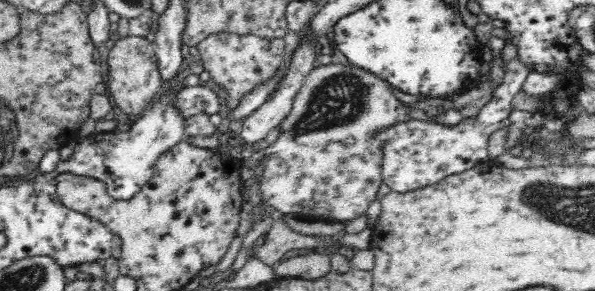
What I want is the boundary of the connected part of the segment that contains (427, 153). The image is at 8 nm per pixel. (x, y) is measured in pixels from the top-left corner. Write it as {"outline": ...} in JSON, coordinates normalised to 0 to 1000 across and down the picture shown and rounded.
{"outline":[[[867,196],[859,203],[850,223],[842,292],[832,302],[827,344],[803,385],[800,405],[778,405],[763,433],[691,409],[635,447],[629,474],[642,485],[639,505],[645,512],[642,629],[650,632],[657,656],[682,667],[733,632],[750,605],[790,584],[810,553],[824,550],[820,474],[837,440],[850,433],[844,419],[854,419],[862,337],[874,316],[889,247],[889,227],[877,220]]]}

